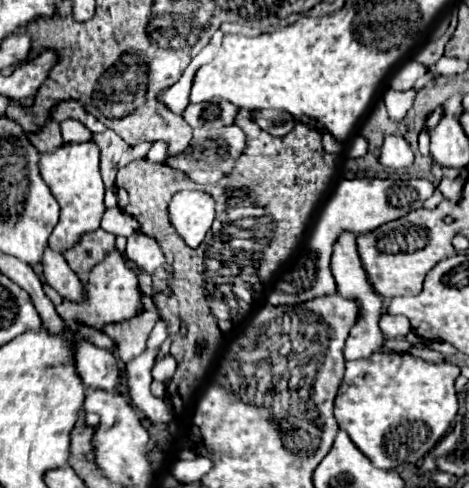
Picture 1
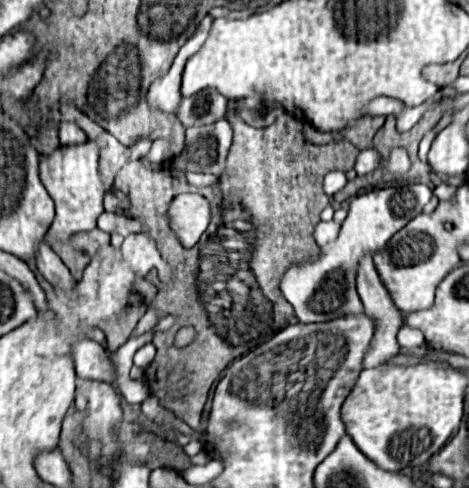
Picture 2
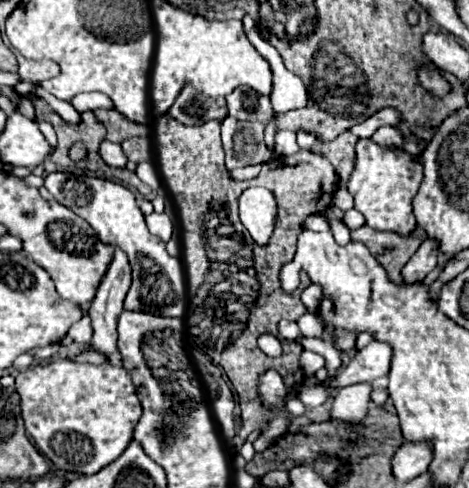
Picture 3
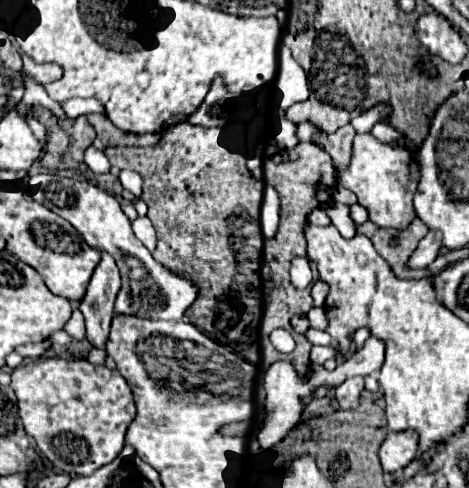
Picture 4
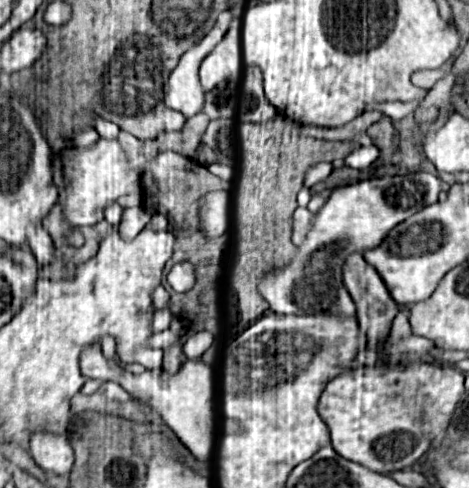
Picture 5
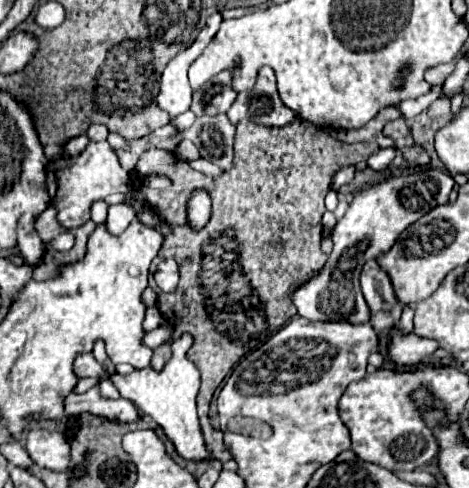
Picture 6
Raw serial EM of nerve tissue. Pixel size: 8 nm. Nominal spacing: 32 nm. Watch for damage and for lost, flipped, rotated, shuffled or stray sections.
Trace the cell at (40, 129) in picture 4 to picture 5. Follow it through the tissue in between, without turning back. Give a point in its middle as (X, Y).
(445, 111)

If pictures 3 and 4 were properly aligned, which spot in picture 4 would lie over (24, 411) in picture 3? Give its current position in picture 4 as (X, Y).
(23, 411)

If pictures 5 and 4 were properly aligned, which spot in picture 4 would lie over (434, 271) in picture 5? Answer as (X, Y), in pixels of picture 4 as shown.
(43, 266)

